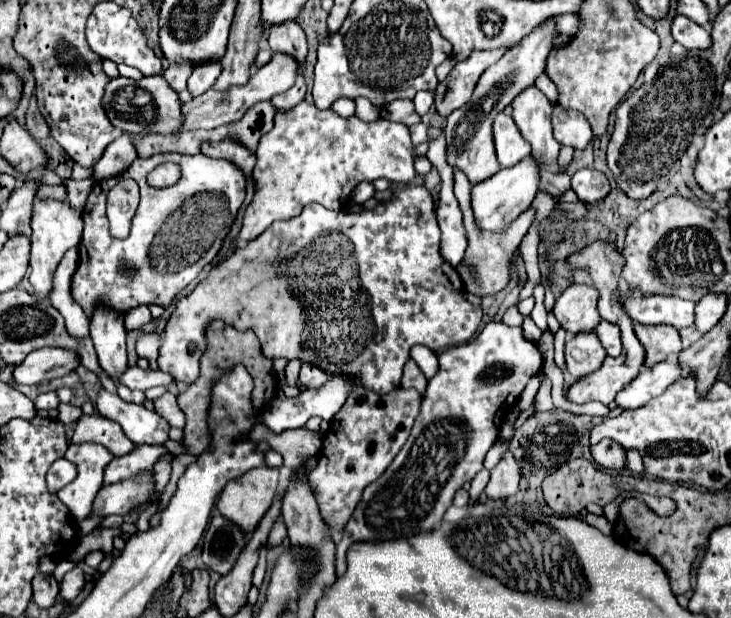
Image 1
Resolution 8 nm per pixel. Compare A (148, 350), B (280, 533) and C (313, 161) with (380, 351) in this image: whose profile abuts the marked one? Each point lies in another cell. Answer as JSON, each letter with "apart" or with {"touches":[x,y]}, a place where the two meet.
{"A":{"touches":[158,351]},"B":"apart","C":{"touches":[294,217]}}

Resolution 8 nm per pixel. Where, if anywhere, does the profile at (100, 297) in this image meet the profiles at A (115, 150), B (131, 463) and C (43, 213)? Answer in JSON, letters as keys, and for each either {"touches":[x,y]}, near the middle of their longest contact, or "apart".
{"A":{"touches":[118,173]},"B":"apart","C":{"touches":[82,229]}}

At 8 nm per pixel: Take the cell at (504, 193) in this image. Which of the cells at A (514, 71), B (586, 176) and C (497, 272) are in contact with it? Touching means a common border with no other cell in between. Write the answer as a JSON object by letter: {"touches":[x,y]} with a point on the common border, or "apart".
{"A":{"touches":[488,178]},"B":"apart","C":{"touches":[509,224]}}

